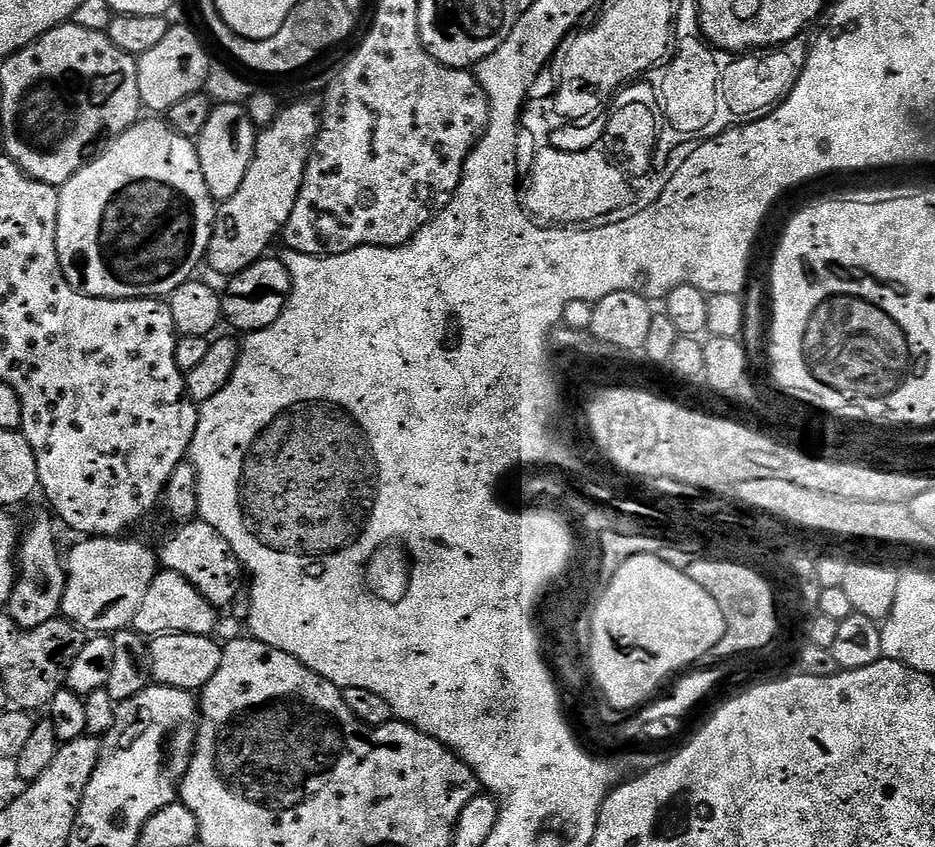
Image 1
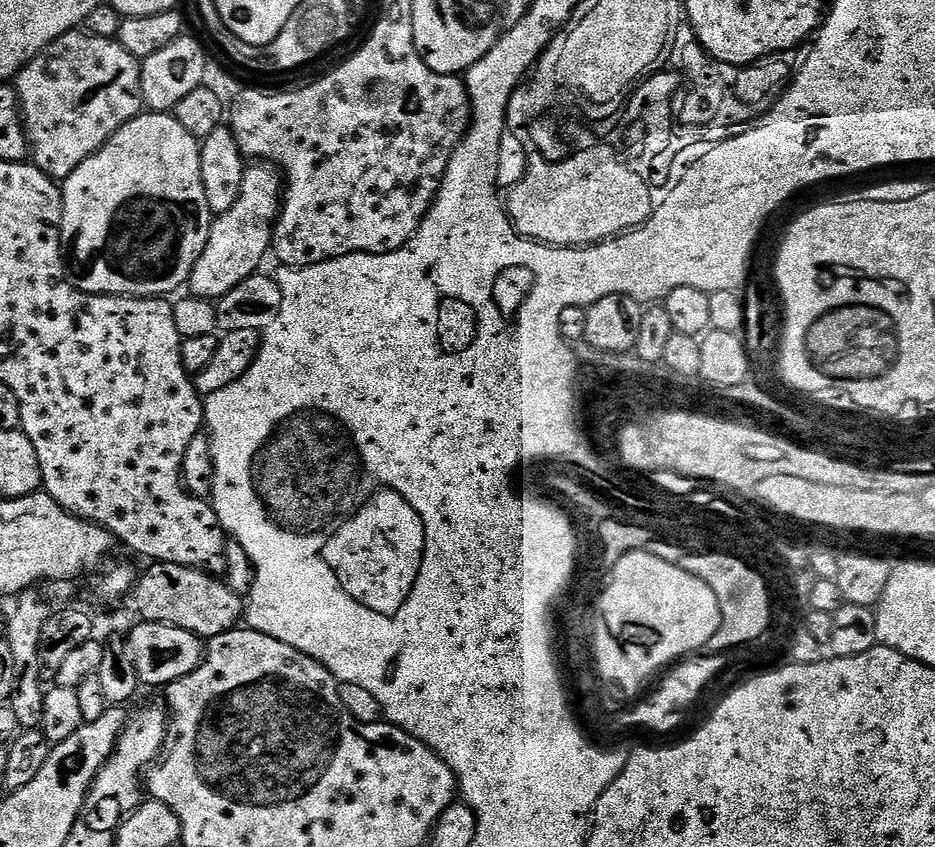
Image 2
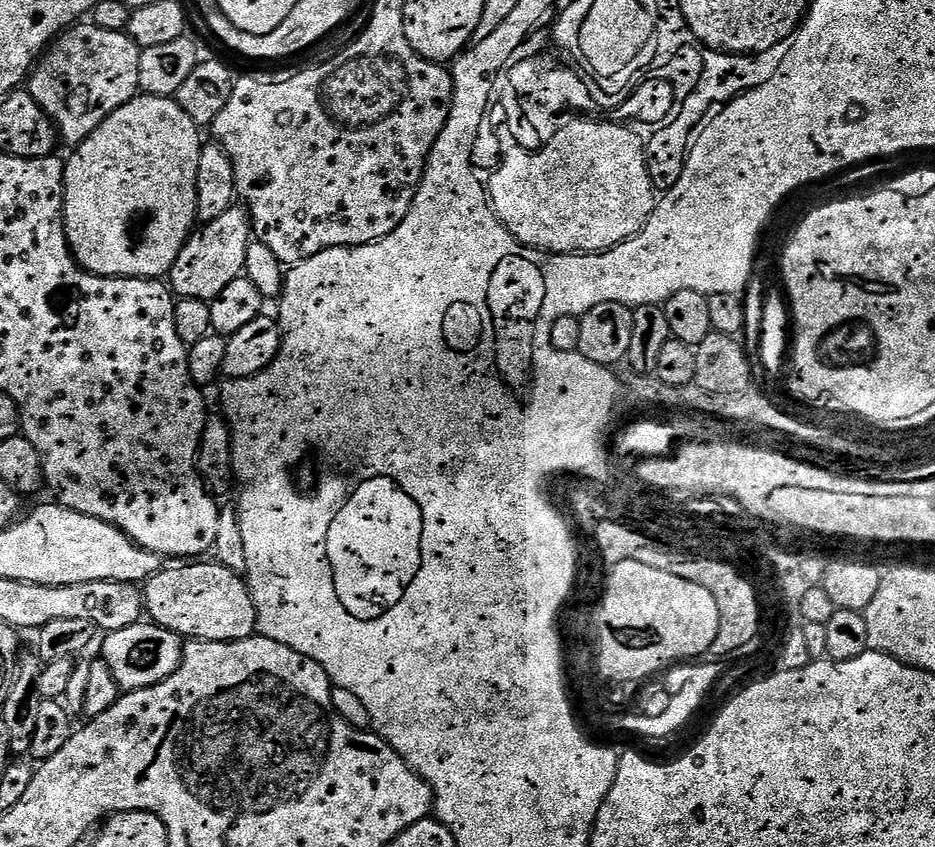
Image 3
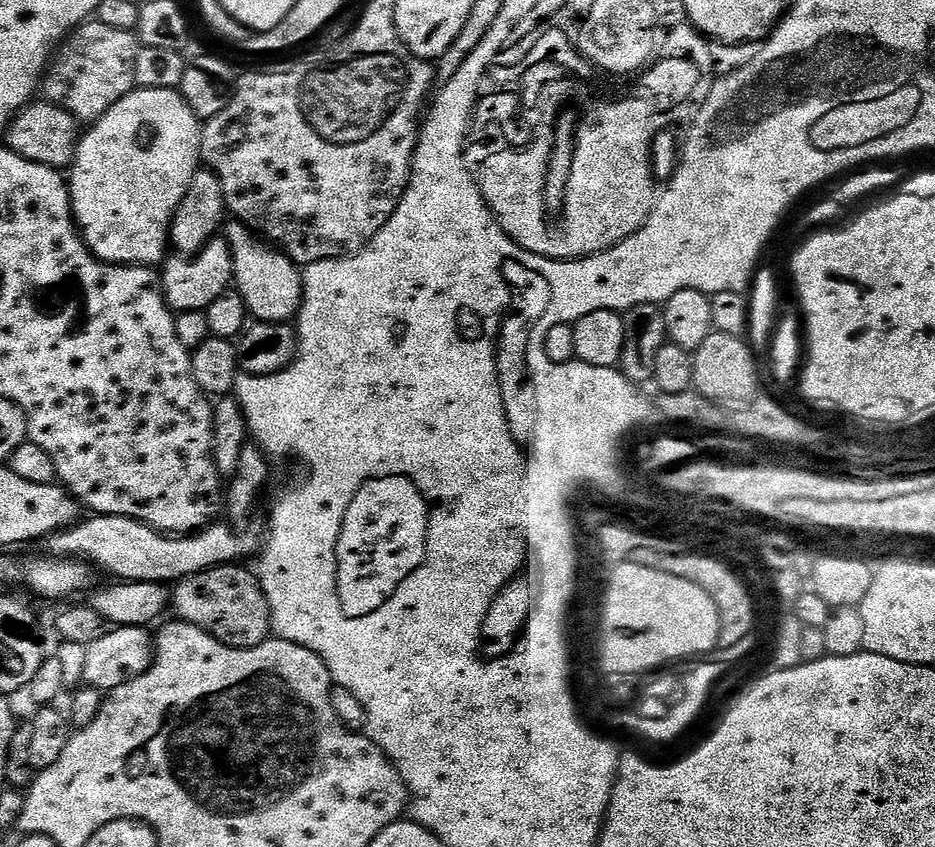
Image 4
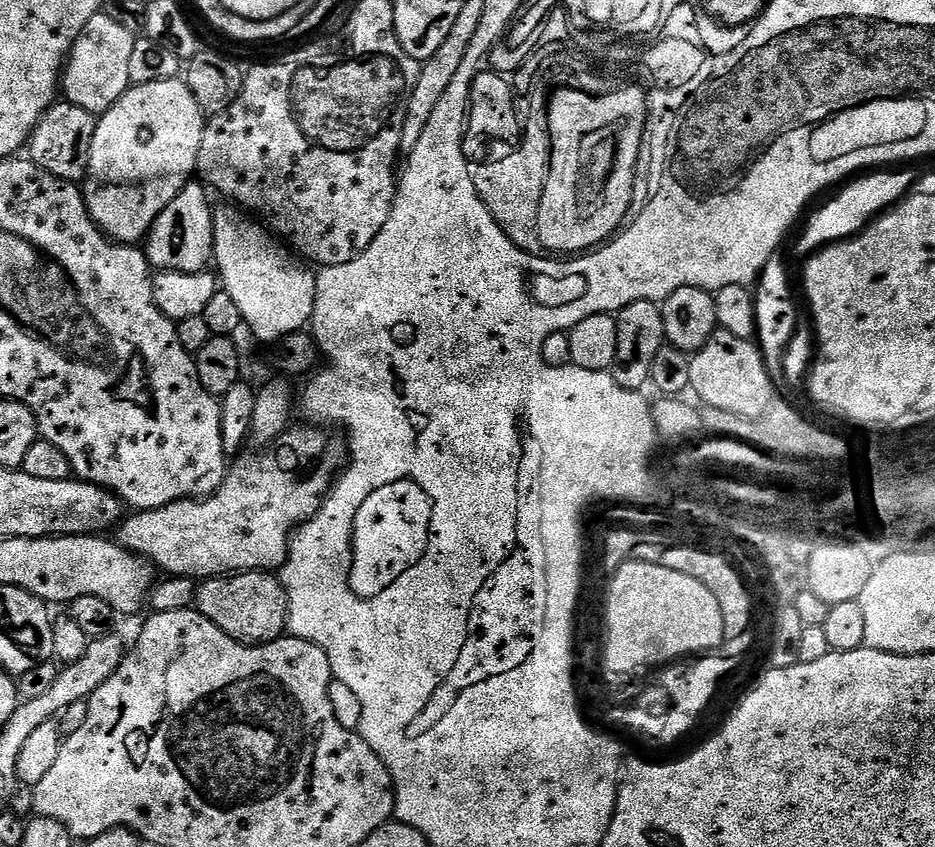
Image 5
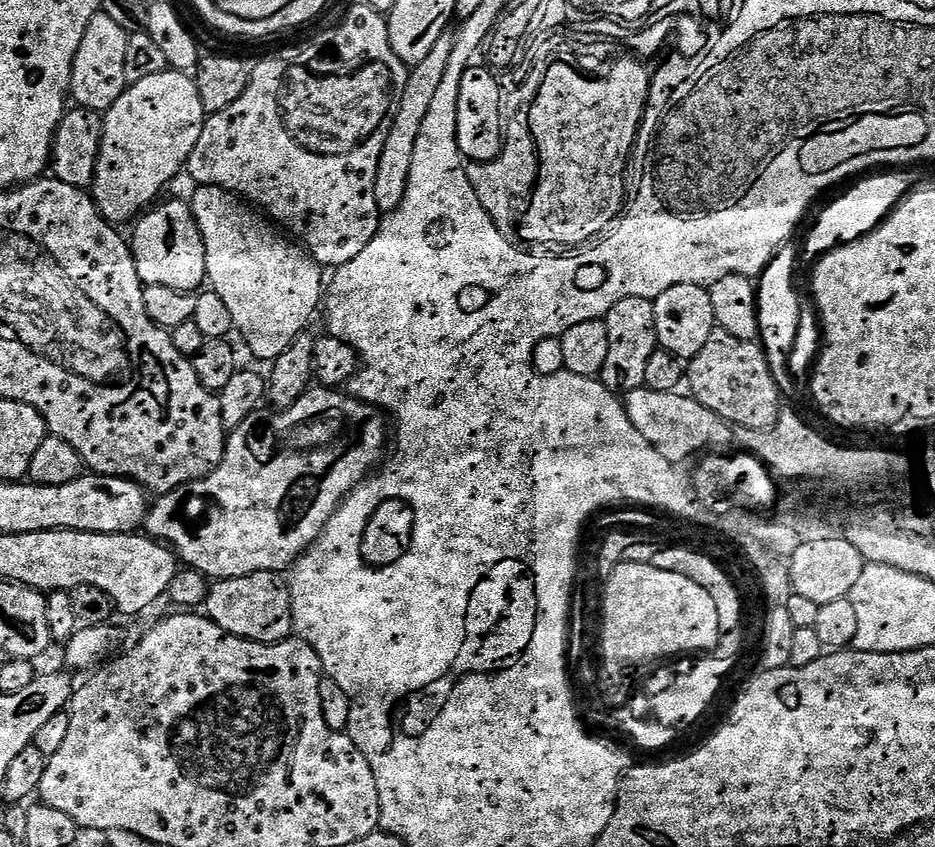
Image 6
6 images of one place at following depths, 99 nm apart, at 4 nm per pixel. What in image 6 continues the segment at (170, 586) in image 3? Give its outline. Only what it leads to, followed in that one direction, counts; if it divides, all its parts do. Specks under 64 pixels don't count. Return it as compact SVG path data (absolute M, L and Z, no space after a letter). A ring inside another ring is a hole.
M259 572L242 578L217 580L209 587L208 600L202 608L209 620L243 640L277 644L289 639L294 632L292 589L289 581L279 572Z

